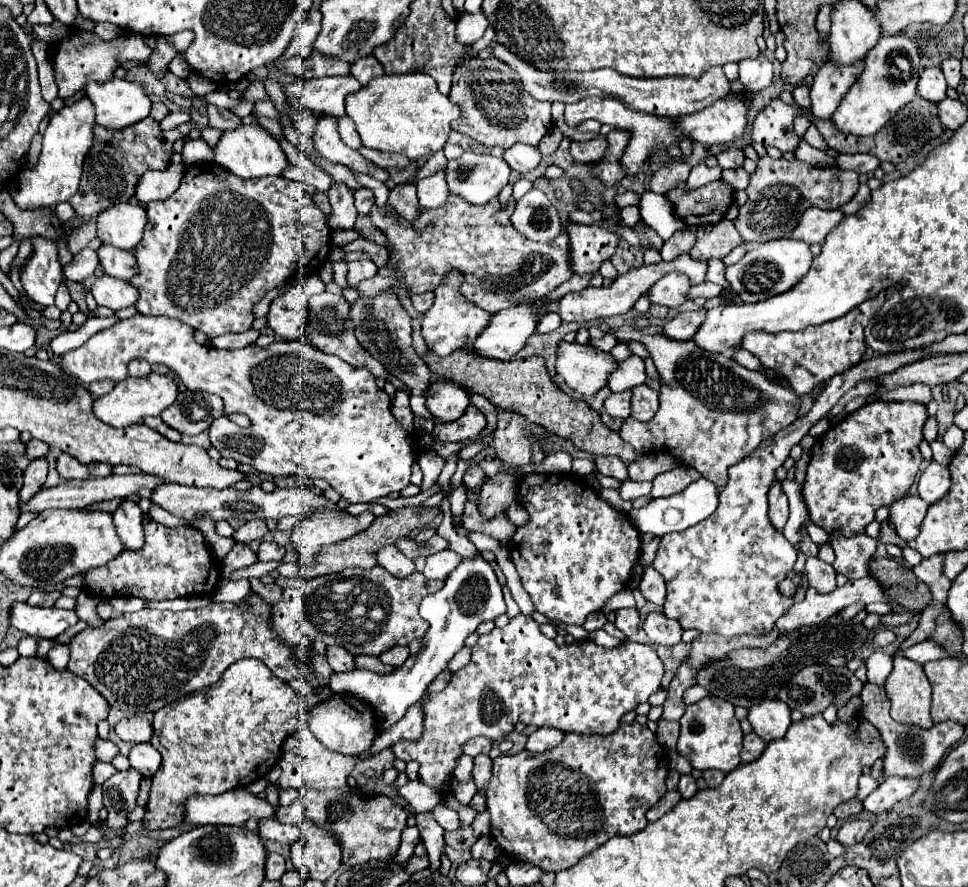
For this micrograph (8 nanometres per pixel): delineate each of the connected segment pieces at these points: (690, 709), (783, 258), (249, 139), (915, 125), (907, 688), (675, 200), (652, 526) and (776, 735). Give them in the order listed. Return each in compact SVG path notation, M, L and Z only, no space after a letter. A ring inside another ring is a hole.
M704 697L694 705L686 707L686 713L680 719L680 737L678 737L678 753L690 761L694 769L718 769L722 773L730 773L740 765L742 751L742 729L740 721L734 717L734 705L720 697Z
M774 239L764 245L750 247L748 253L738 263L726 269L726 281L744 303L762 301L762 299L780 295L786 289L792 289L808 273L812 259L814 257L810 253L808 243L798 239Z
M240 125L234 131L226 131L220 143L214 147L214 163L232 171L244 179L258 179L266 175L282 175L288 167L288 159L278 141L258 125Z
M914 97L914 101L910 101L904 109L900 109L896 113L896 117L892 117L892 121L880 133L876 133L876 137L852 137L846 133L836 133L836 129L832 129L830 119L828 121L812 121L812 123L824 135L828 147L838 149L840 153L872 153L880 161L890 161L894 165L902 163L912 153L920 151L926 143L930 143L932 139L940 137L944 133L944 127L940 125L940 119L938 119L936 103L926 101L922 97Z
M900 653L894 657L894 669L884 683L892 701L892 719L908 725L930 729L934 725L930 717L932 687L920 663L904 659Z
M714 181L696 191L686 191L684 185L678 185L668 193L668 199L686 225L708 225L724 217L734 197L728 183Z
M704 479L692 481L684 491L670 495L670 497L662 497L662 499L650 499L650 503L646 503L640 509L630 509L628 517L632 519L632 525L636 525L636 529L640 533L648 533L648 535L666 535L666 533L674 533L674 531L684 531L700 521L704 521L706 517L710 517L718 507L718 489Z
M768 699L762 703L756 703L750 713L748 721L754 727L754 733L762 737L766 743L780 739L786 735L790 727L790 707L780 699Z

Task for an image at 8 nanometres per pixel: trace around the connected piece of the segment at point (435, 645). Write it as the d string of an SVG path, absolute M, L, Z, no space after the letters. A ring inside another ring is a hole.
M482 555L462 559L460 565L446 577L444 587L424 597L420 603L420 615L430 623L430 629L422 639L420 653L410 655L404 661L404 665L396 667L390 675L380 675L366 669L352 669L346 673L332 671L330 689L334 693L350 693L366 701L376 711L380 719L380 727L388 729L398 719L402 719L406 709L426 693L434 677L446 669L448 661L464 645L464 639L470 633L474 633L480 623L494 621L504 611L506 611L506 605L502 599L502 587L490 563Z

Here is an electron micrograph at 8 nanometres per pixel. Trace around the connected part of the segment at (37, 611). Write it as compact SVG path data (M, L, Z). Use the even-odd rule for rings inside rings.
M16 603L12 607L12 627L40 639L56 639L78 621L76 611L68 609L32 607L28 603Z

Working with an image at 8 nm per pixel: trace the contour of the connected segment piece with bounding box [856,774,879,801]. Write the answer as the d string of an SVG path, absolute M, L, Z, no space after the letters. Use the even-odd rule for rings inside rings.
M862 774L858 781L859 788L856 797L863 801L878 785L877 780L872 776Z

